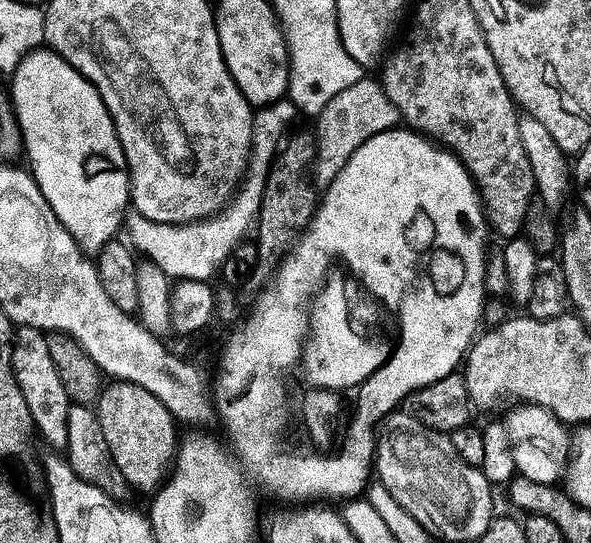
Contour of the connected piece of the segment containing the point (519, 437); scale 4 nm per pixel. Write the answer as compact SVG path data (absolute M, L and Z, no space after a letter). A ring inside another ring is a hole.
M520 404L509 409L508 412L506 425L510 432L510 440L514 444L514 464L517 475L534 484L556 486L568 472L570 459L574 454L573 439L570 434L568 438L568 430L564 427L567 425L544 406Z

